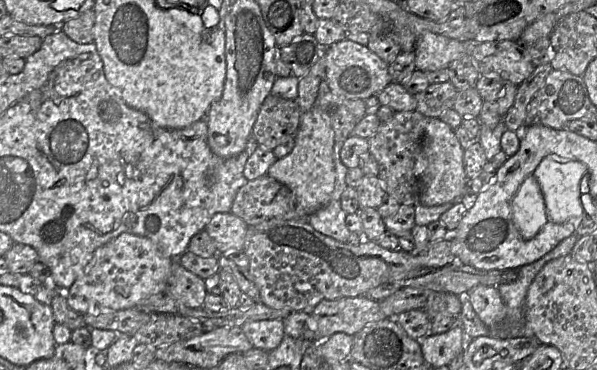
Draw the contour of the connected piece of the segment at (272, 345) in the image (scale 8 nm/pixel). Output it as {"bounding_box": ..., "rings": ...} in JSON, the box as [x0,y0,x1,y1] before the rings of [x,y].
{"bounding_box":[240,319,285,351],"rings":[[[280,319],[250,321],[240,328],[254,348],[265,351],[277,348],[285,336],[284,322]]]}

